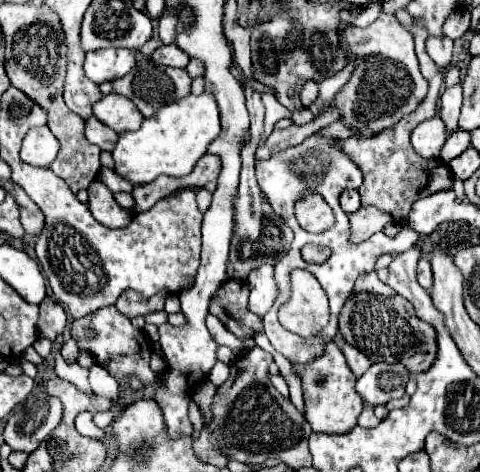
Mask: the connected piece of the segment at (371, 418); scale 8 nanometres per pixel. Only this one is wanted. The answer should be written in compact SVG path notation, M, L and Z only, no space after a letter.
M367 406L363 412L361 412L361 416L359 416L359 422L357 422L359 426L365 426L365 428L373 428L373 426L377 426L379 424L379 418L373 414L373 408L371 406Z

